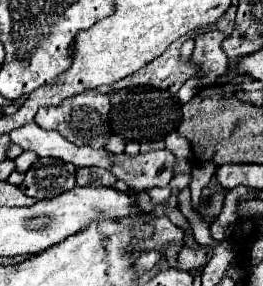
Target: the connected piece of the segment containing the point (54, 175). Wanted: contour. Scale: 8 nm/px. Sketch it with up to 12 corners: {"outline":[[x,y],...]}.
{"outline":[[38,158],[20,190],[36,200],[76,186],[76,168]]}

